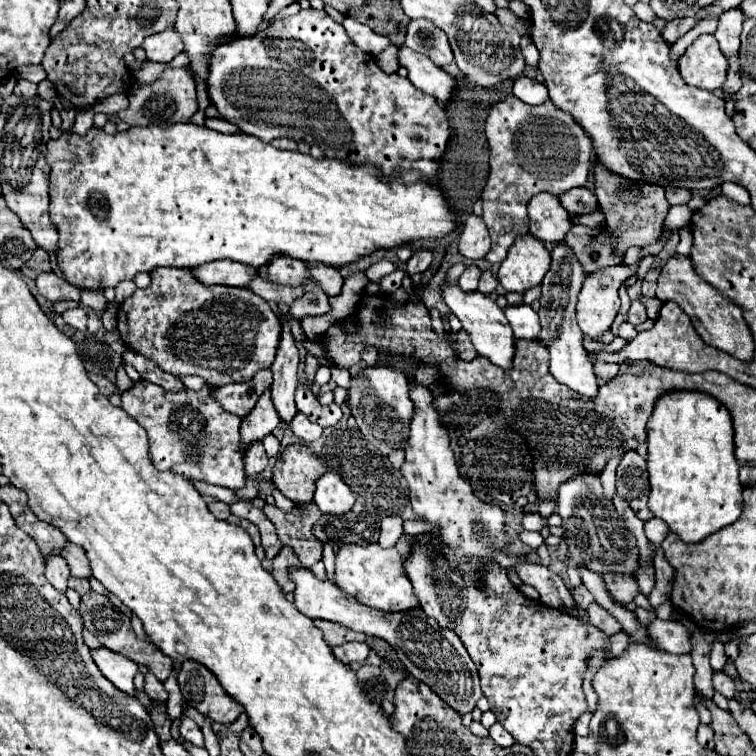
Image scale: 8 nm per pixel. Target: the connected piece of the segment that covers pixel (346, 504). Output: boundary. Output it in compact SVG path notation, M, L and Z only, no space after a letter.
M327 472L317 480L313 502L323 514L345 514L353 508L355 496L337 474Z

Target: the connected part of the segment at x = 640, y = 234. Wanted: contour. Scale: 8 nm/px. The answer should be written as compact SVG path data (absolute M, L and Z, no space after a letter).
M595 166L595 196L599 200L601 212L607 218L607 230L615 238L615 254L625 258L629 246L647 246L654 244L663 230L663 220L669 210L665 198L665 188L645 182L627 182L615 174L607 174L601 166Z

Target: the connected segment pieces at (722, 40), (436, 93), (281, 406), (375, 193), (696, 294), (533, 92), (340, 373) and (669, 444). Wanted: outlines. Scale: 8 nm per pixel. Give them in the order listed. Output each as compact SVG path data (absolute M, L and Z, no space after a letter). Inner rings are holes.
M739 8L725 10L719 16L719 26L715 30L715 38L721 44L723 54L727 56L729 70L727 70L727 82L723 84L725 90L725 100L739 90L741 80L739 80L739 34L741 34L741 24L743 24L743 12Z
M407 46L399 48L399 62L409 70L409 80L415 84L415 88L437 98L443 108L449 104L455 90L459 88L455 86L457 80L449 72L435 66L425 54L415 54L413 50L407 50Z
M281 316L281 340L277 348L277 358L271 364L273 372L273 386L271 386L271 398L275 402L275 408L283 422L289 422L297 414L295 406L295 390L299 384L297 378L297 366L299 366L299 350L291 332L291 320L287 316Z
M179 124L179 126L147 126L147 128L129 128L125 132L115 132L107 134L101 128L89 128L85 136L73 132L63 132L57 140L47 142L47 164L51 166L49 172L49 190L51 190L51 204L49 204L49 214L51 222L59 230L59 256L57 256L57 266L65 274L65 278L79 288L91 288L91 290L103 290L109 286L117 286L121 280L133 280L137 272L151 272L157 266L177 266L177 268L197 268L213 260L229 258L235 262L251 264L255 268L263 266L269 262L271 256L283 252L293 258L299 258L303 262L323 262L331 266L345 266L355 262L357 258L371 254L379 248L393 248L401 246L403 242L419 240L419 238L441 238L443 234L451 232L455 228L455 218L441 196L437 188L431 184L403 184L399 180L383 180L377 170L371 164L363 166L353 166L341 160L329 160L321 158L315 160L309 154L301 152L289 152L289 150L279 150L273 148L271 144L261 142L255 136L247 134L221 134L215 130L209 130L207 126L197 126L197 124Z
M673 254L667 264L661 270L659 286L657 286L657 298L659 300L675 300L679 306L683 306L685 314L691 318L695 330L701 334L701 338L725 352L731 352L731 356L739 360L751 360L753 356L753 338L747 330L747 324L743 322L741 308L733 304L729 298L725 298L715 286L711 286L707 280L699 278L693 262L689 256L677 256Z
M527 76L515 78L513 94L519 96L527 104L541 104L541 102L549 100L547 86L543 82L537 82L535 78L527 78Z
M333 365L331 368L331 379L340 387L344 387L345 389L350 388L351 375L348 369L337 368L337 366Z
M671 392L667 396L661 396L659 402L655 404L653 416L647 422L647 448L649 448L649 456L647 456L647 470L649 470L649 484L651 484L651 492L649 492L649 510L655 514L655 518L661 518L667 526L669 532L677 534L685 544L697 544L701 540L705 540L707 536L711 536L713 532L733 524L743 510L743 484L739 482L739 464L733 452L733 424L731 424L731 416L727 412L725 406L721 406L715 398L701 394L701 392Z

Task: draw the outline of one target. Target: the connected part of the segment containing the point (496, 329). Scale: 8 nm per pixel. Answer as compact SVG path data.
M443 282L441 296L443 296L445 304L451 308L451 312L461 320L463 330L471 336L471 342L473 342L475 350L479 352L479 356L489 358L493 364L497 364L501 368L509 368L511 358L513 358L513 330L511 330L509 320L505 318L503 310L495 304L495 300L491 300L489 296L485 296L477 290L473 290L473 292L459 290L459 284L449 284L449 282Z

